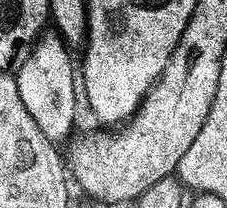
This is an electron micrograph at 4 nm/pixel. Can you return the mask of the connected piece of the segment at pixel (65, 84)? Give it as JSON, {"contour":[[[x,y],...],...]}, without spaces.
{"contour":[[[49,30],[42,33],[40,39],[33,46],[33,53],[21,63],[16,69],[17,85],[19,86],[19,98],[23,98],[23,106],[33,115],[39,130],[48,140],[61,142],[68,132],[74,131],[72,119],[74,117],[74,91],[75,83],[75,60],[71,58],[72,53],[65,41],[61,39],[56,31]]]}

